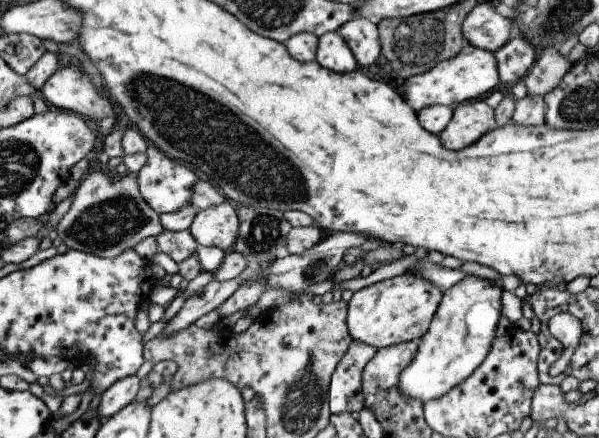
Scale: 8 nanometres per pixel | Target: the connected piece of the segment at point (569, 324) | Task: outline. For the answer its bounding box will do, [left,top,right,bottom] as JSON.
[547,313,582,377]

